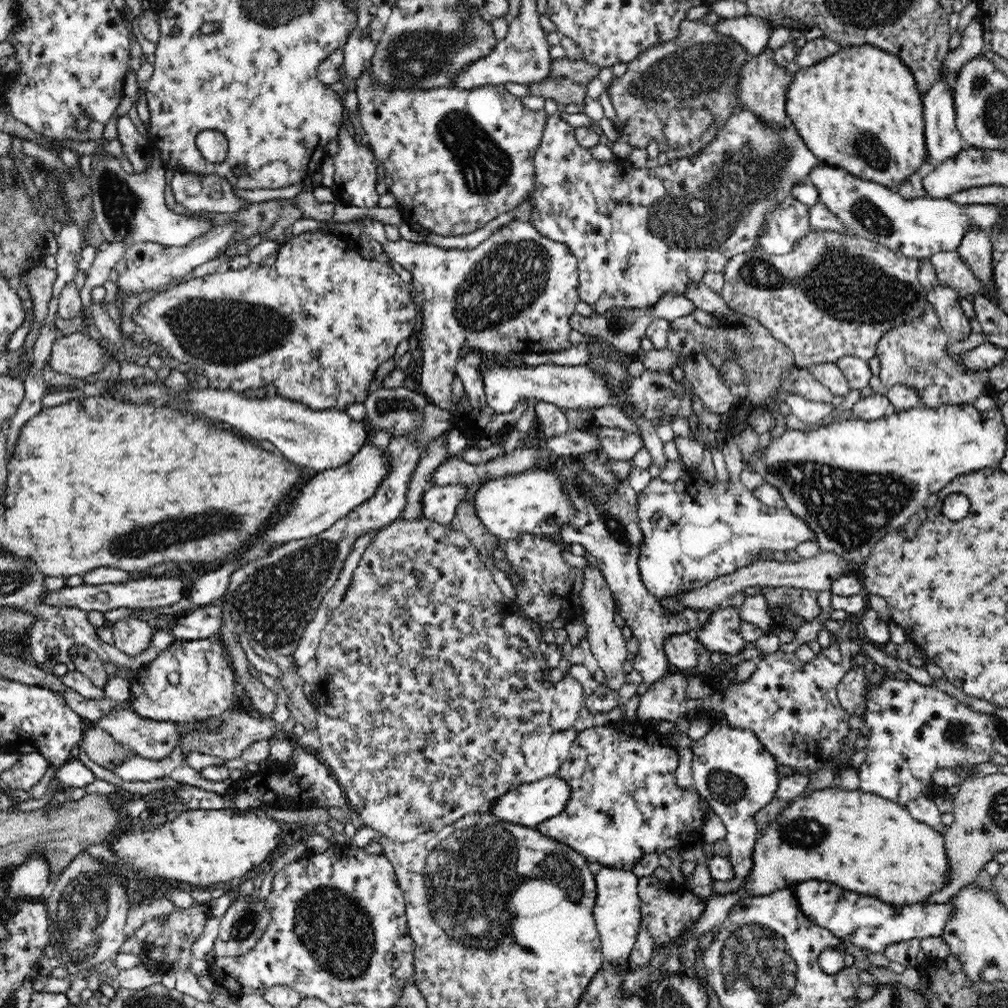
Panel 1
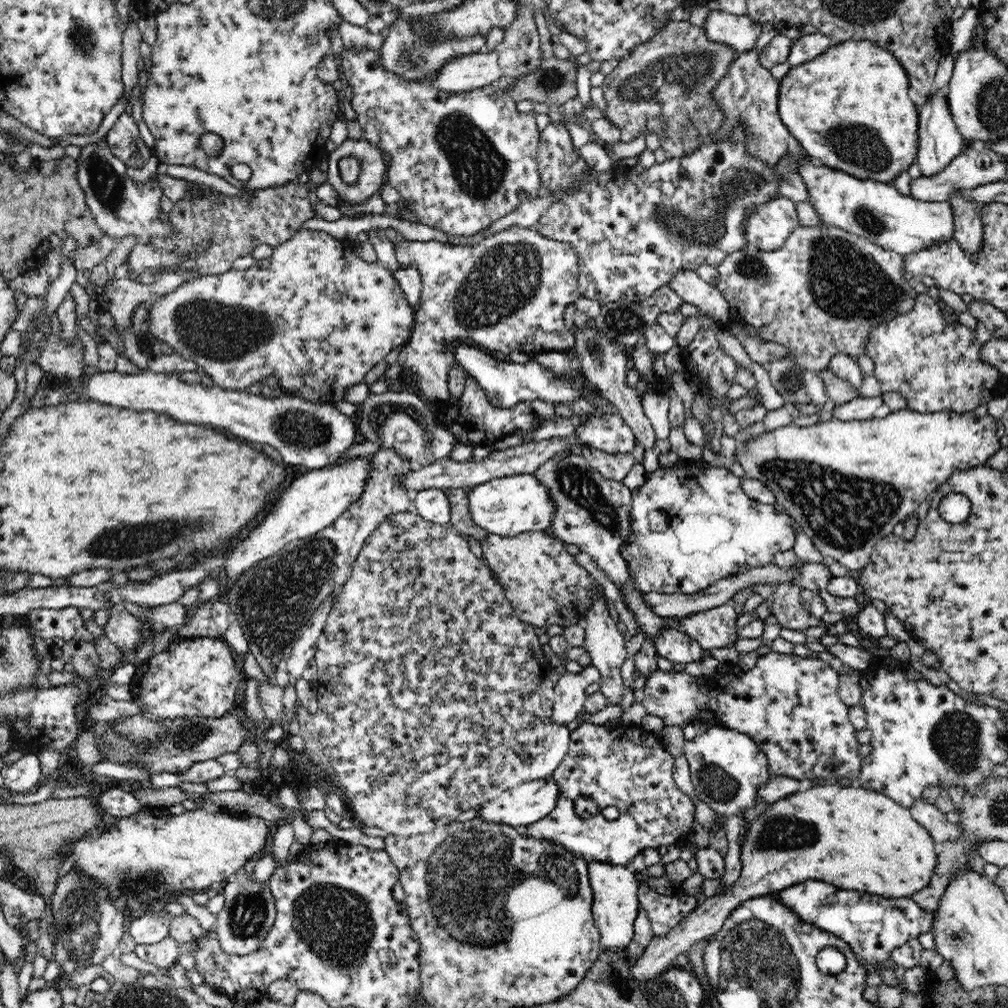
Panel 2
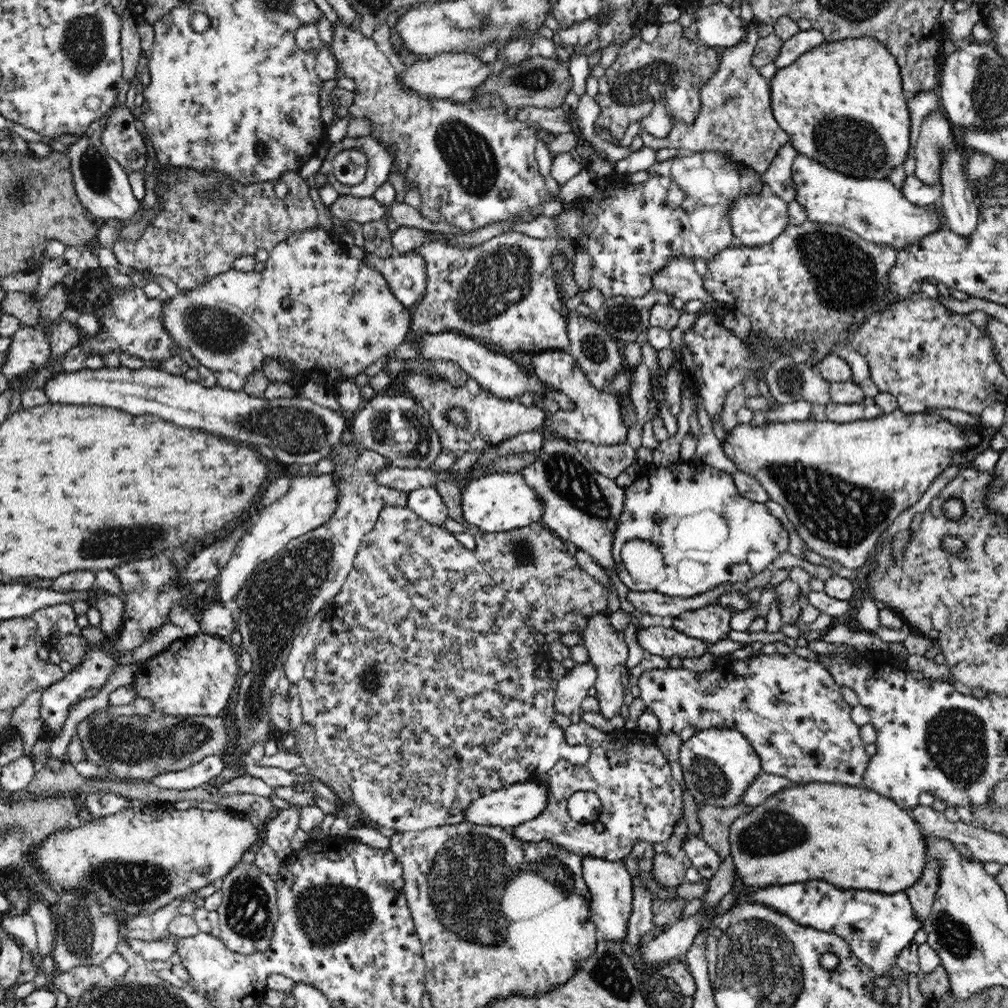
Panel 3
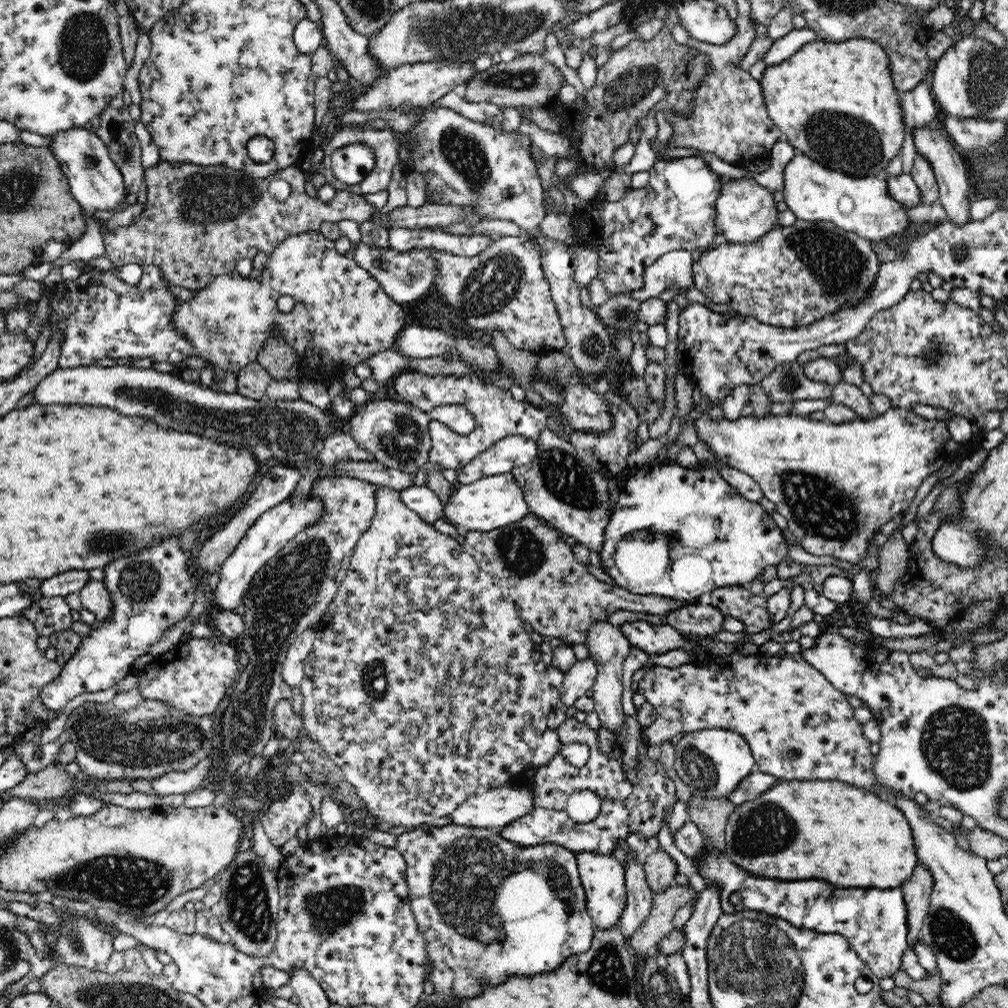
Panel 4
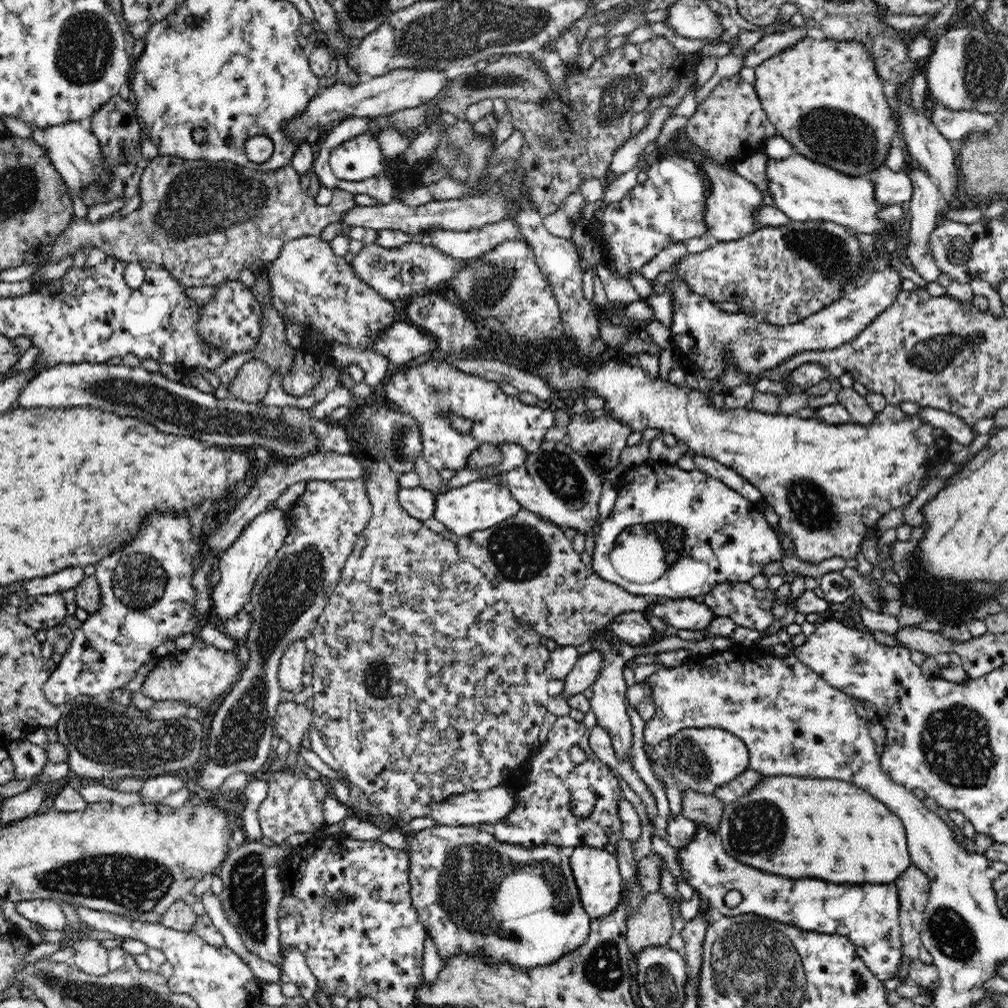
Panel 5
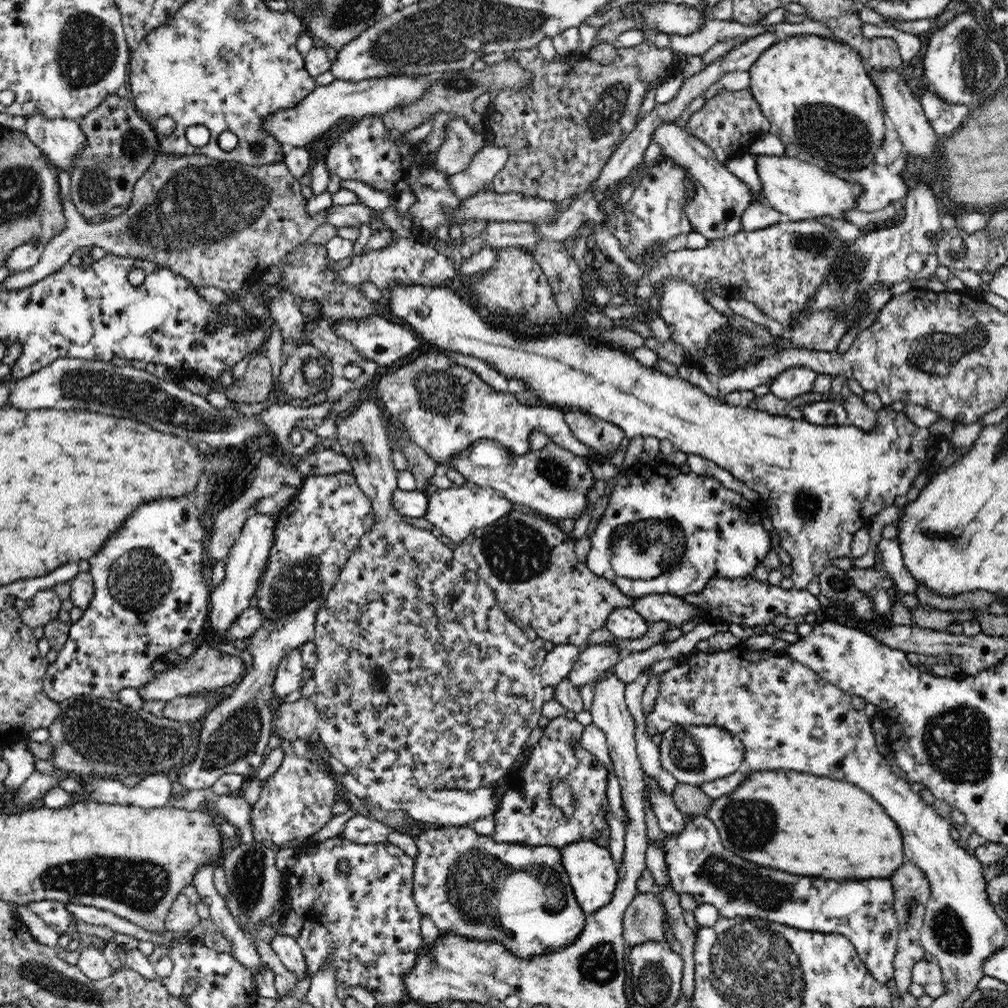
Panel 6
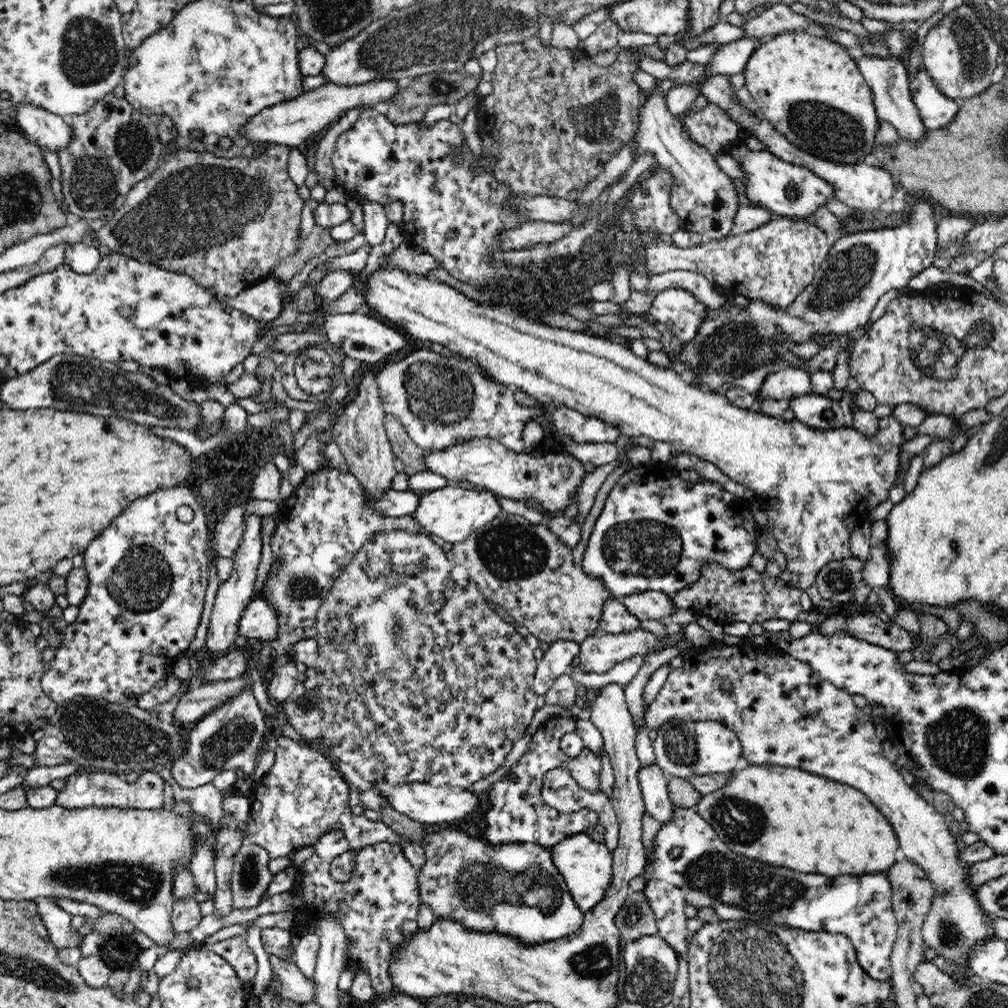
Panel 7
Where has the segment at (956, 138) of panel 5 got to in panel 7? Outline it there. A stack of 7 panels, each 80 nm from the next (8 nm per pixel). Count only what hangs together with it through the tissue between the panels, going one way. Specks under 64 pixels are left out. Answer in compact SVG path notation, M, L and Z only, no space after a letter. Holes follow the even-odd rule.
M923 66L917 67L915 78L909 80L912 102L928 129L946 126L958 114L958 104L942 94Z

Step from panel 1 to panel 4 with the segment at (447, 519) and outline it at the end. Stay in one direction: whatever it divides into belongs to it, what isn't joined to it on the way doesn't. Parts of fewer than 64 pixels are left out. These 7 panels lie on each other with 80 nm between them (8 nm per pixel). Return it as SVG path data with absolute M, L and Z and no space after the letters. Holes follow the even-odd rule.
M410 486L402 489L399 495L402 502L427 523L443 518L443 503L432 489L426 486Z

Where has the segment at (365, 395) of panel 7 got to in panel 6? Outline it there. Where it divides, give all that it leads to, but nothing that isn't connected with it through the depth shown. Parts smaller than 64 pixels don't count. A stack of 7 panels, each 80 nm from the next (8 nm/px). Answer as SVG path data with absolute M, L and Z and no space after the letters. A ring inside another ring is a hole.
M370 387L366 389L369 399L364 400L361 404L358 404L358 407L350 410L347 416L344 416L343 420L340 424L336 425L336 433L335 439L338 441L338 444L341 446L341 453L349 460L351 464L351 472L353 476L356 478L356 483L358 483L359 487L364 491L364 494L370 499L373 511L374 511L374 524L372 524L372 528L360 538L358 542L358 546L356 546L354 552L352 552L352 556L348 558L346 564L342 567L340 572L339 579L336 580L335 585L332 587L332 590L328 593L327 599L325 600L325 605L320 608L315 616L315 636L313 637L313 641L316 647L317 661L315 667L312 669L313 679L316 681L316 691L314 695L315 706L317 707L317 727L316 732L317 735L322 741L322 744L328 749L328 752L332 757L342 762L344 766L347 768L347 772L352 774L354 778L362 786L365 786L367 789L367 795L372 802L376 802L378 808L382 810L386 810L388 812L405 812L406 807L405 804L409 801L410 797L417 795L420 791L433 791L440 790L444 787L460 789L460 790L476 790L477 788L482 788L484 786L497 786L498 784L509 780L512 778L514 771L512 770L512 764L518 758L521 758L522 752L528 749L526 747L526 741L530 736L530 732L534 730L534 728L538 727L538 722L542 717L542 707L544 703L544 685L542 685L542 678L540 677L542 662L538 662L538 657L536 656L537 650L532 645L532 641L530 638L526 636L524 631L520 629L515 623L510 621L508 617L506 617L506 613L498 606L496 602L496 592L493 591L493 588L488 586L488 583L485 580L482 580L478 575L474 574L471 570L467 570L465 564L459 562L453 557L453 549L452 545L441 538L434 531L426 530L426 529L418 529L416 527L412 527L412 525L408 523L404 523L402 521L401 514L397 512L397 510L393 507L392 504L392 495L393 492L397 489L397 471L396 467L394 467L394 461L392 461L392 449L390 449L390 441L388 441L388 436L386 436L386 426L385 424L385 415L382 414L381 406L373 400L374 397L374 388Z

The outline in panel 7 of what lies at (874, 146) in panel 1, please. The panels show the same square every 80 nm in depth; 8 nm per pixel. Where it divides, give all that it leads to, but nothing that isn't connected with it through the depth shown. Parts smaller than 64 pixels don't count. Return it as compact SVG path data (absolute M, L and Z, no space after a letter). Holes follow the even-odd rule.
M811 32L781 33L768 42L760 43L748 59L743 73L745 86L758 104L758 114L792 144L811 155L842 164L854 164L872 153L879 122L873 94L855 59L842 45Z

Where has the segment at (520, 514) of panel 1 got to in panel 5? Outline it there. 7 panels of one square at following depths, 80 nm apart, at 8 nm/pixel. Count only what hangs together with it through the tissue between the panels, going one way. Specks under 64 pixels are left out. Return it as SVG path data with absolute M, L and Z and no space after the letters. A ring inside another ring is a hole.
M486 478L453 489L444 489L443 493L440 493L435 498L435 511L433 517L446 526L446 534L449 537L457 539L471 532L484 530L485 528L493 527L495 524L500 524L503 520L512 518L520 509L522 509L521 504L514 500L509 488L500 485L496 479L490 481L489 478Z

